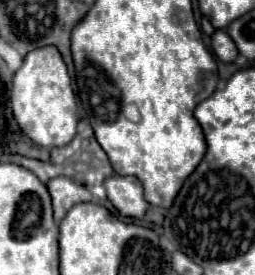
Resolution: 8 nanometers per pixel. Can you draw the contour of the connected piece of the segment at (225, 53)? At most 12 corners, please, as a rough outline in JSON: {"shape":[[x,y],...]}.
{"shape":[[217,29],[211,37],[215,55],[221,61],[235,61],[233,39]]}

